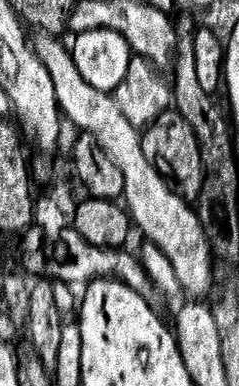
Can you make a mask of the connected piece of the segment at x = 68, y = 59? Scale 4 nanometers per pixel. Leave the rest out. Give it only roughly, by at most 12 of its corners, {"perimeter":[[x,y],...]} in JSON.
{"perimeter":[[33,46],[60,112],[125,177],[142,238],[172,262],[191,297],[217,263],[196,208],[145,157],[114,98],[81,77],[70,50]]}

